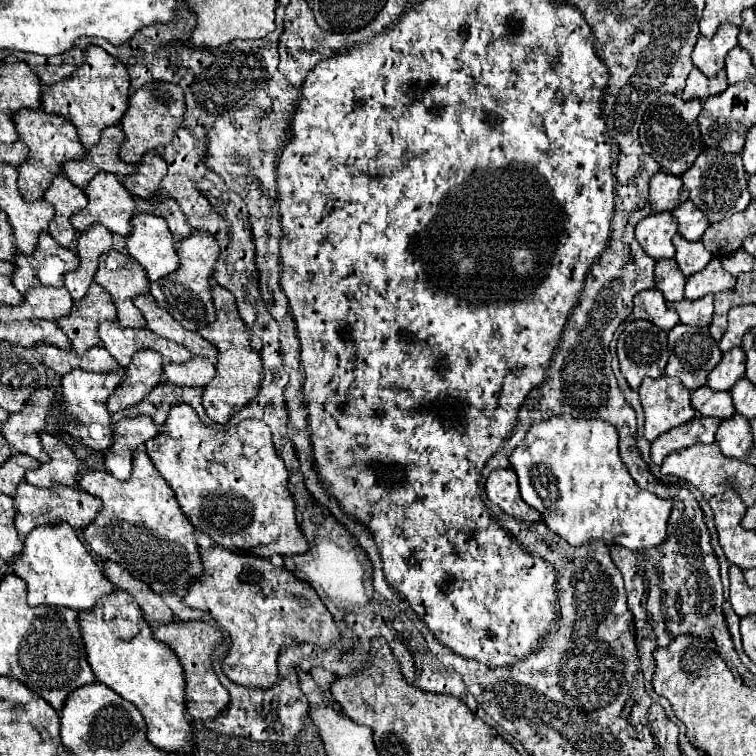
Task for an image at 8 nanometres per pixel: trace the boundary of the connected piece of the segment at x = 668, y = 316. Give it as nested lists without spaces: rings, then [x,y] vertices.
[[[647,289],[641,291],[635,297],[635,307],[633,307],[633,315],[637,319],[647,319],[651,323],[655,323],[657,327],[669,331],[679,323],[677,313],[665,303],[661,291],[657,289]]]

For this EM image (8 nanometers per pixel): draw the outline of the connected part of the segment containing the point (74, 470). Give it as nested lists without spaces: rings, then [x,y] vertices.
[[[41,431],[39,439],[43,451],[49,455],[49,461],[41,463],[39,469],[29,469],[25,473],[25,481],[35,487],[51,487],[55,483],[77,487],[77,475],[83,463],[73,455],[73,451],[63,441],[49,435],[47,431]]]

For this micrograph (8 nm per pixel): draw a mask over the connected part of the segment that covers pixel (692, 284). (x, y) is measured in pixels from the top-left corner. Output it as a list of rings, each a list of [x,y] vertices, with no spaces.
[[[713,257],[705,269],[701,269],[699,273],[695,273],[687,279],[685,297],[699,299],[699,297],[705,297],[709,293],[733,289],[733,285],[735,285],[735,277],[723,269],[723,265],[717,257]]]

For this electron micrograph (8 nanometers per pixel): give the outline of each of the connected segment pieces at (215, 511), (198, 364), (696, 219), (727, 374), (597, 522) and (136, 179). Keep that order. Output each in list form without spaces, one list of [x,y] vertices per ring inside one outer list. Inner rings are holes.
[[[187,403],[173,405],[161,431],[145,443],[157,471],[173,489],[177,503],[195,529],[207,533],[215,545],[227,549],[245,549],[253,555],[297,555],[309,549],[305,535],[295,521],[295,503],[291,499],[287,481],[289,473],[273,449],[269,427],[263,421],[245,419],[227,431],[207,427],[199,421],[195,409]]]
[[[191,357],[187,363],[165,363],[163,373],[165,379],[175,385],[203,389],[205,383],[215,377],[215,365],[205,357]]]
[[[691,199],[681,203],[673,211],[673,217],[679,223],[679,233],[683,237],[687,237],[687,241],[699,241],[703,237],[705,229],[709,227],[709,219],[705,217],[705,213],[701,209],[695,207],[695,203]]]
[[[741,347],[723,353],[721,361],[707,377],[707,385],[715,391],[729,391],[741,377],[745,377],[745,351]]]
[[[555,415],[547,421],[533,423],[521,445],[509,455],[511,467],[519,477],[519,489],[525,503],[535,507],[551,531],[561,535],[569,545],[589,541],[605,541],[607,545],[623,545],[631,551],[655,547],[667,537],[667,519],[673,501],[661,499],[641,489],[629,475],[619,457],[619,435],[607,421],[575,419],[571,415]]]
[[[147,151],[141,163],[137,165],[135,173],[123,177],[123,185],[131,195],[147,199],[157,193],[161,177],[165,177],[165,169],[167,169],[165,161],[155,151]]]

